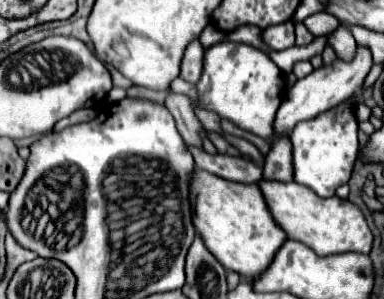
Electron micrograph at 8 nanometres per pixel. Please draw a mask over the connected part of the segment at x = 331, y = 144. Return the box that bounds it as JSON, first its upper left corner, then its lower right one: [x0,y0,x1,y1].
[289,100,359,198]

